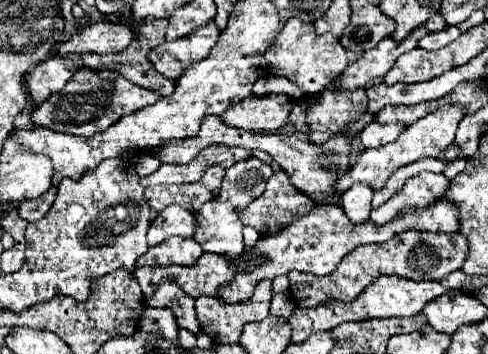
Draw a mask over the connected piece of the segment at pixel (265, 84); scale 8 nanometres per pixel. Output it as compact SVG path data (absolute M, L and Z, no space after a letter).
M270 74L261 76L251 88L253 96L265 96L265 94L271 94L271 92L283 92L283 94L289 94L291 98L303 96L303 92L297 90L297 86L293 86L293 82L289 82L287 78Z

